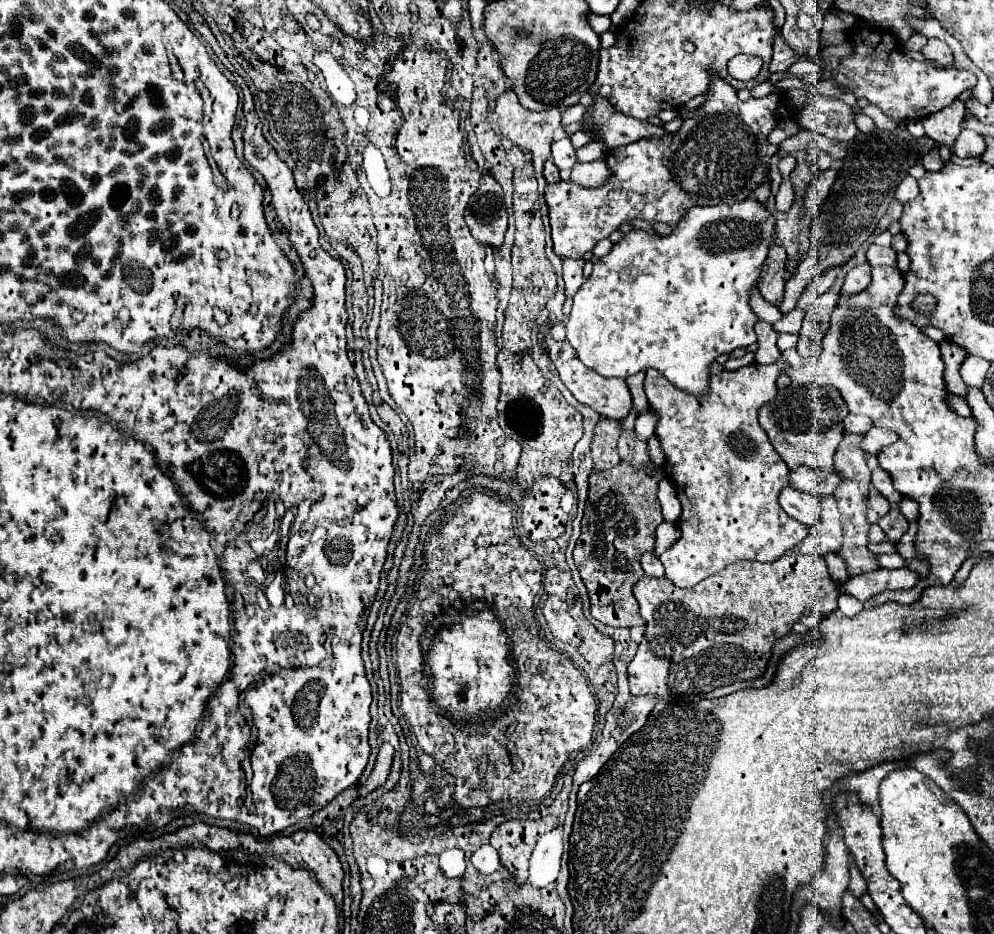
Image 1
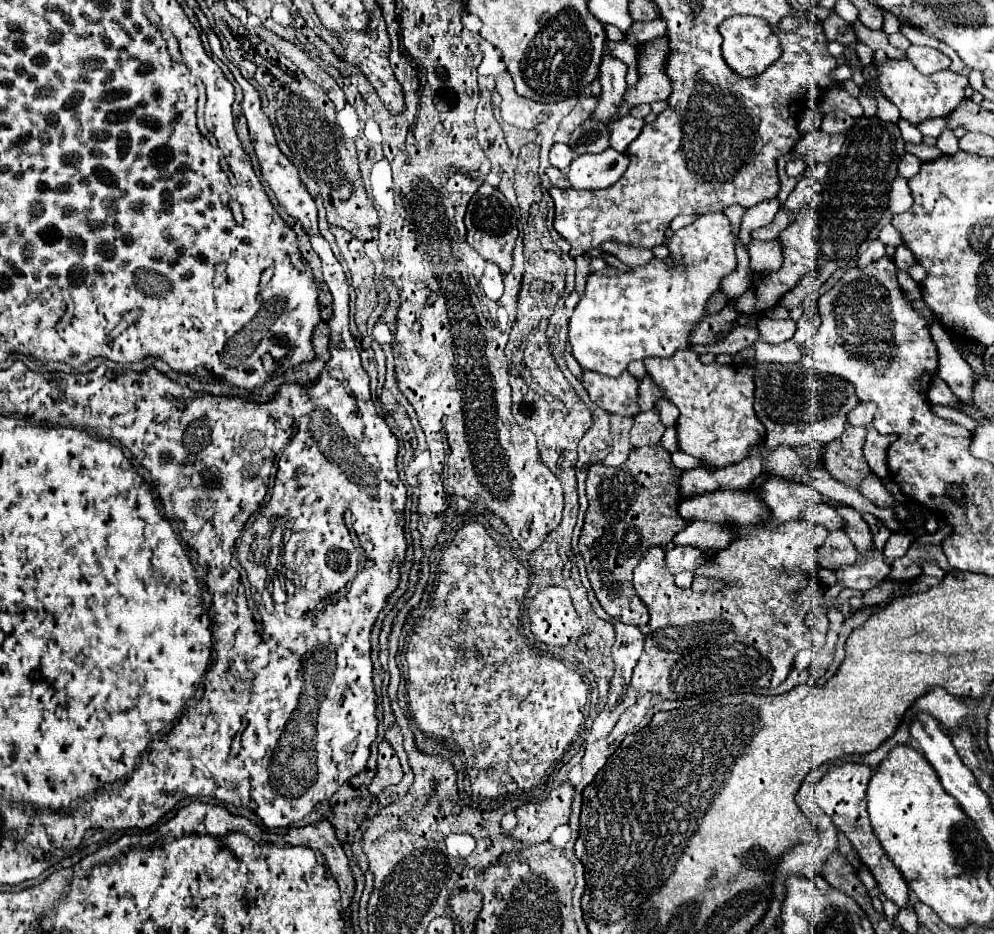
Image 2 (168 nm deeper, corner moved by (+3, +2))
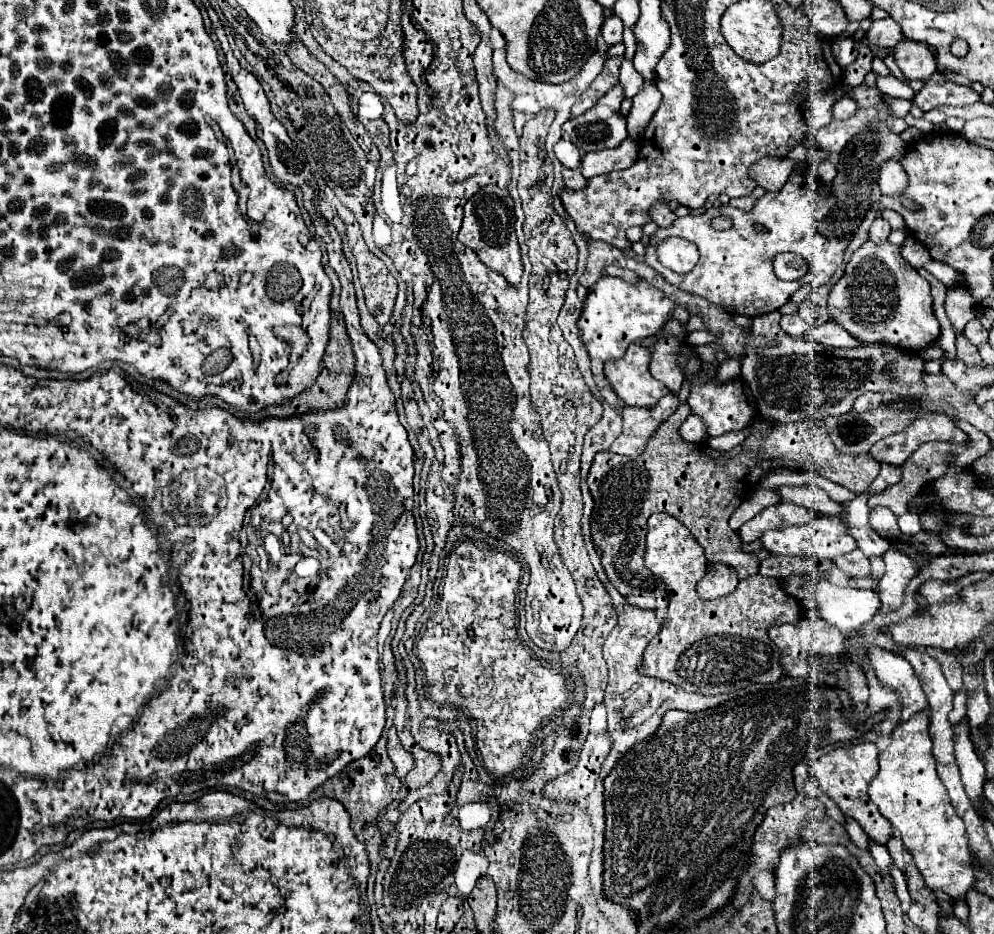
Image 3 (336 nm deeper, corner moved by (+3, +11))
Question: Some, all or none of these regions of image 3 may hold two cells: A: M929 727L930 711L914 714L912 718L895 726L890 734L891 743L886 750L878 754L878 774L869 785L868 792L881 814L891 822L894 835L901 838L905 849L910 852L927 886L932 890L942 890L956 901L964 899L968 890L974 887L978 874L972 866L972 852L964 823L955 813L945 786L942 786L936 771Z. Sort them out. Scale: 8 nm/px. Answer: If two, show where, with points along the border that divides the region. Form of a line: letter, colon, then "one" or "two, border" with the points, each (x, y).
A: one

